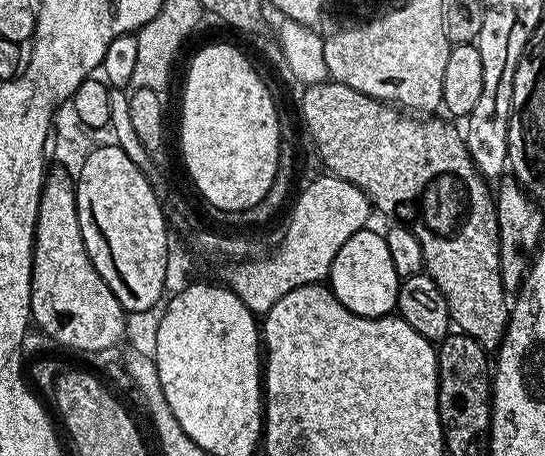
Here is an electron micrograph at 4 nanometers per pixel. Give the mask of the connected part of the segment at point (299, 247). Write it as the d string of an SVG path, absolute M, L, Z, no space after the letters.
M321 173L321 176L311 180L302 189L301 196L295 199L292 200L292 203L294 202L293 212L289 215L285 236L282 237L281 244L270 255L263 256L262 254L260 257L252 257L244 261L233 261L226 266L229 268L225 271L224 286L233 291L235 297L239 297L239 301L243 301L243 305L247 305L247 309L252 311L254 316L264 317L271 309L271 305L275 305L279 297L287 297L291 289L299 289L306 287L308 283L321 283L328 280L329 270L339 249L343 249L343 245L355 233L366 230L368 223L365 222L369 219L371 204L369 198L360 189L351 185L351 181L343 181L337 175Z

